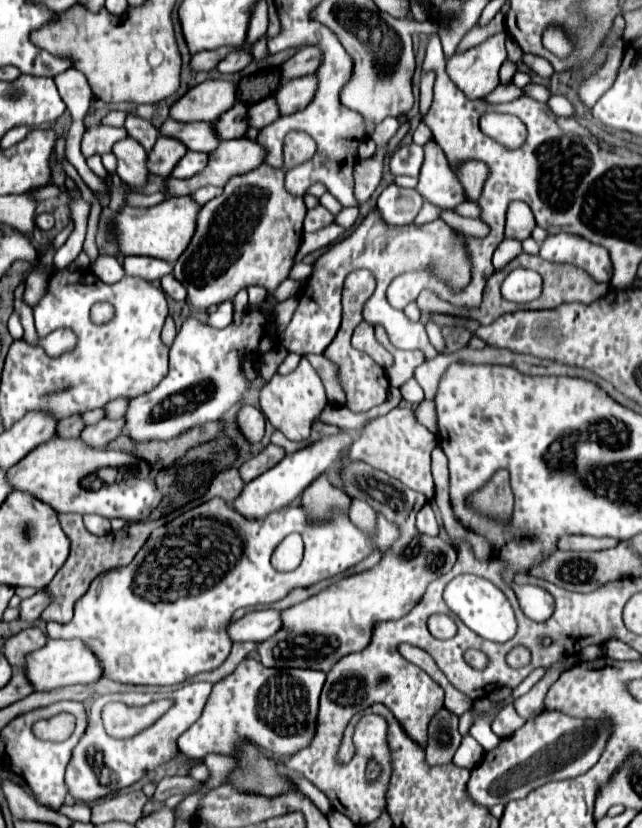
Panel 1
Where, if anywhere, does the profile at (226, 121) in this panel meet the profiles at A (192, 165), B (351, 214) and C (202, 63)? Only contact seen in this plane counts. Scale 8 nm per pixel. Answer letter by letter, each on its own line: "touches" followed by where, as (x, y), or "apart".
A: apart
B: apart
C: apart

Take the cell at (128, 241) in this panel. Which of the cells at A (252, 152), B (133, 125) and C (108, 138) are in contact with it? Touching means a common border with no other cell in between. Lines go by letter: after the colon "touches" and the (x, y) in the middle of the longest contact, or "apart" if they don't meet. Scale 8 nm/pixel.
A: touches (178, 196)
B: apart
C: apart

